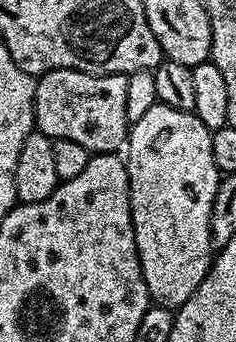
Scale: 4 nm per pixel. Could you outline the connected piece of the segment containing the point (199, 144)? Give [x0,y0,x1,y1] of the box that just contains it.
[124,102,220,309]

